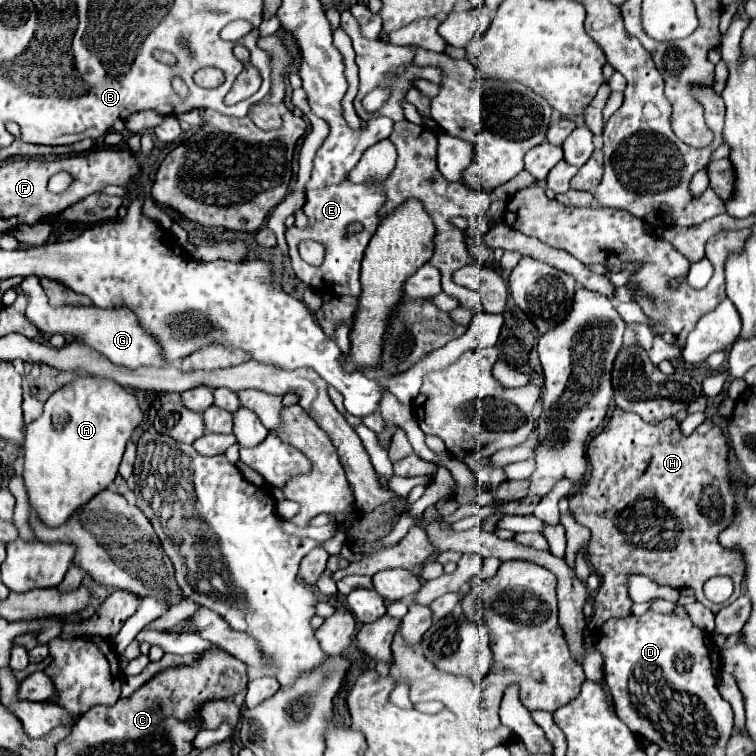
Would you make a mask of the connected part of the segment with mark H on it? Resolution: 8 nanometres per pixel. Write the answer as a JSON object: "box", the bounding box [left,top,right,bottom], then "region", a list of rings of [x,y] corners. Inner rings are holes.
{"box":[569,409,745,631],"region":[[[615,409],[611,419],[609,419],[609,425],[593,437],[593,441],[589,443],[589,449],[587,449],[587,461],[591,465],[591,477],[589,481],[577,489],[571,497],[569,497],[569,511],[573,513],[573,517],[577,519],[577,523],[589,527],[591,531],[591,541],[587,545],[587,559],[591,563],[591,567],[601,575],[601,587],[597,589],[595,593],[595,599],[593,599],[593,617],[589,621],[589,631],[597,631],[607,619],[611,617],[627,617],[631,613],[631,599],[629,599],[629,593],[627,593],[627,573],[643,573],[647,575],[649,579],[653,579],[655,583],[659,585],[673,585],[677,589],[683,589],[683,587],[693,587],[695,589],[695,595],[697,595],[697,601],[701,601],[705,607],[709,607],[713,613],[721,611],[725,605],[715,605],[711,603],[705,595],[703,595],[703,585],[707,579],[711,577],[717,577],[717,575],[727,575],[733,579],[735,583],[735,591],[733,591],[733,597],[731,601],[735,601],[739,595],[741,595],[741,583],[743,583],[743,577],[745,577],[745,563],[741,559],[741,555],[737,555],[735,551],[727,551],[719,545],[717,541],[717,535],[719,531],[723,531],[725,527],[729,527],[731,519],[733,519],[733,493],[731,493],[731,485],[729,485],[729,467],[727,467],[727,453],[729,453],[729,441],[725,437],[725,433],[721,431],[719,425],[715,425],[713,421],[705,421],[701,423],[691,435],[683,435],[679,431],[679,421],[675,417],[671,419],[665,419],[665,423],[659,423],[659,425],[649,425],[645,423],[639,415],[635,413],[629,413],[629,411],[621,411],[621,409]]]}

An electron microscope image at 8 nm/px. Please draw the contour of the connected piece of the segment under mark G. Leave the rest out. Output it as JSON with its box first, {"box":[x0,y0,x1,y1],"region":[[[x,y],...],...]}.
{"box":[19,275,169,369],"region":[[[35,275],[25,277],[23,283],[19,285],[21,293],[27,297],[27,319],[47,335],[63,335],[67,339],[75,339],[91,347],[93,351],[105,355],[111,363],[123,365],[129,369],[139,369],[143,365],[149,367],[165,367],[169,365],[163,359],[161,345],[149,331],[145,331],[139,325],[137,315],[133,315],[125,307],[115,307],[115,309],[101,309],[95,305],[63,305],[63,307],[51,307],[47,301],[47,295],[43,287],[39,285],[39,279]]]}

